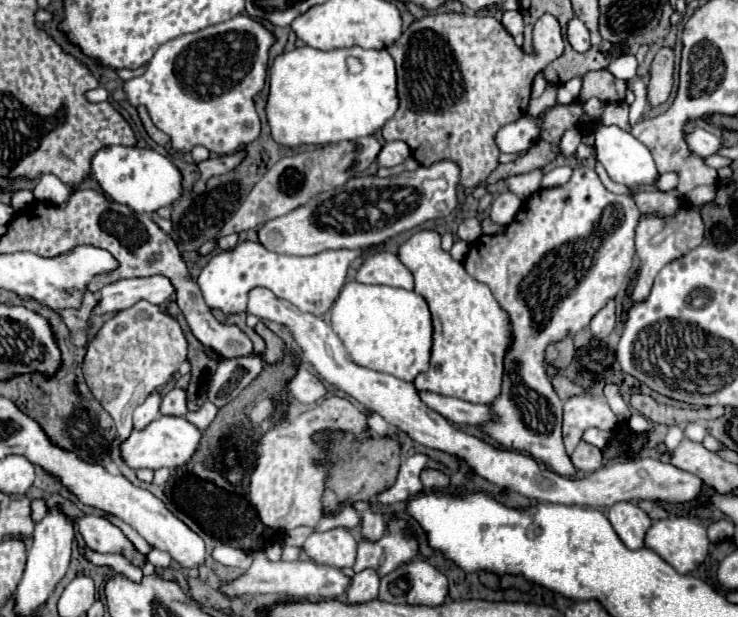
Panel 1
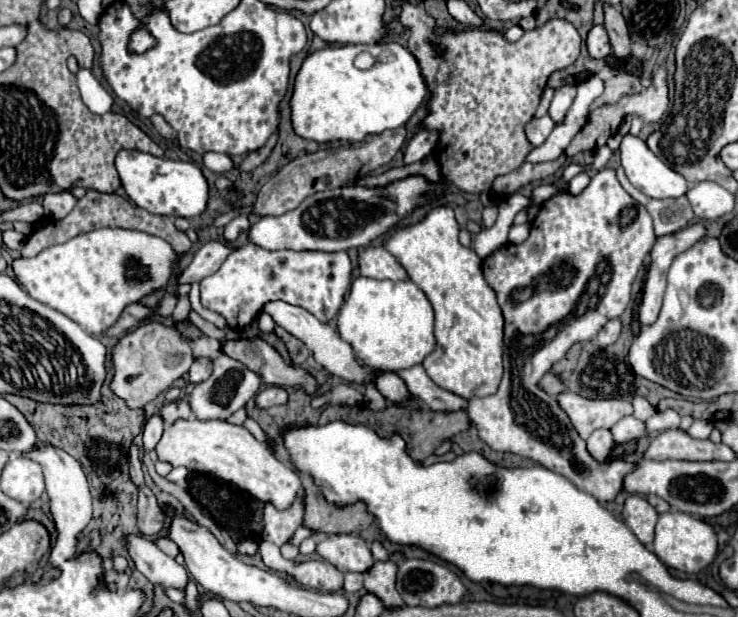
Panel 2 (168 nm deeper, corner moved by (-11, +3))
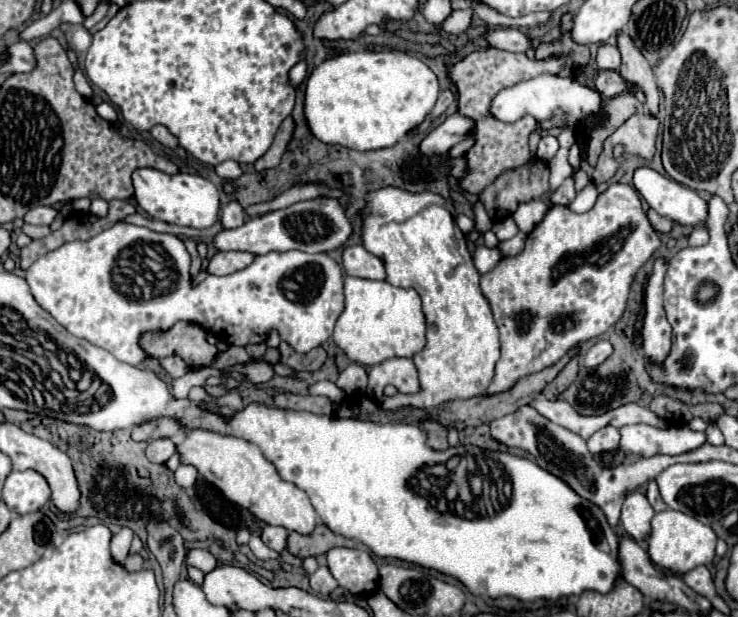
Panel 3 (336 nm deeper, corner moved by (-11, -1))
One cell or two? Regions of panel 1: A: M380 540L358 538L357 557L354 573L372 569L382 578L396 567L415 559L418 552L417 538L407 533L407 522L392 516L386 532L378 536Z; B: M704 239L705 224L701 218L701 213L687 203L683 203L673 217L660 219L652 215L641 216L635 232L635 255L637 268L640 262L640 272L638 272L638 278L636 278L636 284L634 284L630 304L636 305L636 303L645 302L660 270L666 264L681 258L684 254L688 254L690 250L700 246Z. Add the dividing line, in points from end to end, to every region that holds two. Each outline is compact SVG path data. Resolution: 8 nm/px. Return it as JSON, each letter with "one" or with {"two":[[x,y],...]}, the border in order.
{"A":"one","B":"one"}

